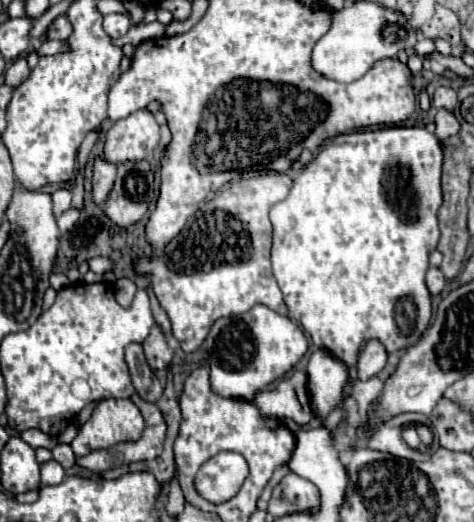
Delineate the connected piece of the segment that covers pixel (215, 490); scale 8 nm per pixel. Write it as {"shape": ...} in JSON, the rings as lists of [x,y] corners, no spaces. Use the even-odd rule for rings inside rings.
{"shape":[[[219,453],[195,475],[195,489],[209,503],[221,505],[237,495],[247,475],[247,463],[239,453]]]}

